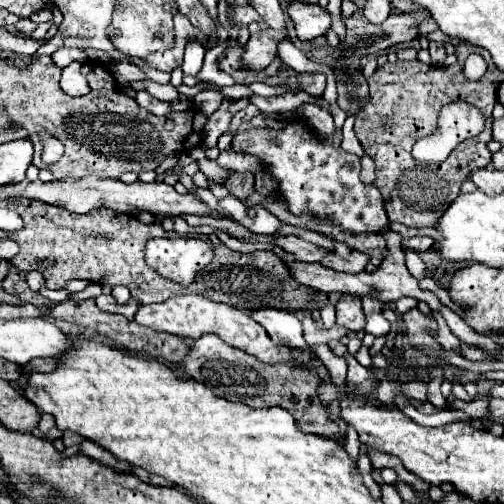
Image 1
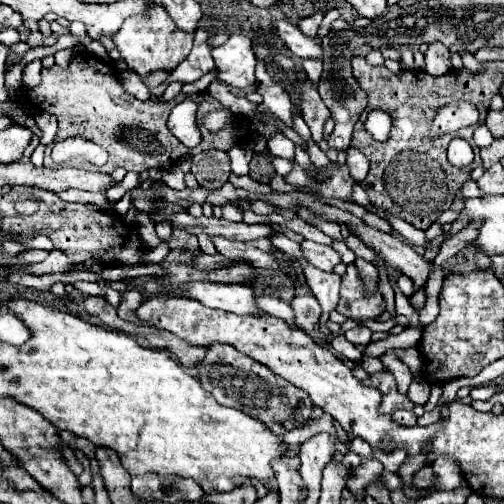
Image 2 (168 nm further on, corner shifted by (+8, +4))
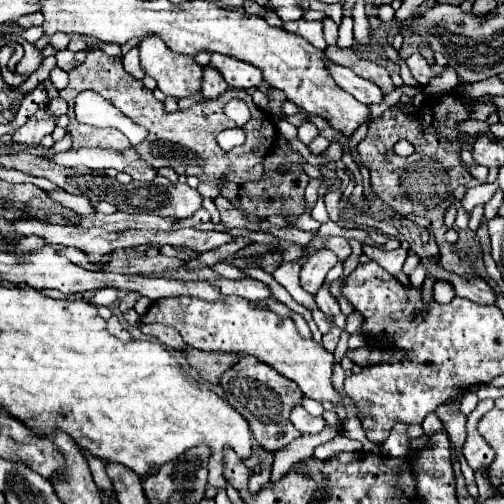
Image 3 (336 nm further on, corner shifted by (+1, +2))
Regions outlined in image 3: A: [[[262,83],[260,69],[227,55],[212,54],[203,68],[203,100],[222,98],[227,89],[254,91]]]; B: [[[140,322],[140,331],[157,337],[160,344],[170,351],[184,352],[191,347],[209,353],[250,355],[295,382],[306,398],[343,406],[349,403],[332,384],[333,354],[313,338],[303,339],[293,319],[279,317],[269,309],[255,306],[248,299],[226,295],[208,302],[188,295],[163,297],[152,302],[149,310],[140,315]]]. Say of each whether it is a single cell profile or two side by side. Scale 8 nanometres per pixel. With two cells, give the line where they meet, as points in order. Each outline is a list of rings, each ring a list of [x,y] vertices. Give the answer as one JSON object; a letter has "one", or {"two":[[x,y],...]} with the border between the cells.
{"A":{"two":[[207,66],[217,71],[230,88]]},"B":{"two":[[141,323],[159,323],[172,326],[188,346]]}}

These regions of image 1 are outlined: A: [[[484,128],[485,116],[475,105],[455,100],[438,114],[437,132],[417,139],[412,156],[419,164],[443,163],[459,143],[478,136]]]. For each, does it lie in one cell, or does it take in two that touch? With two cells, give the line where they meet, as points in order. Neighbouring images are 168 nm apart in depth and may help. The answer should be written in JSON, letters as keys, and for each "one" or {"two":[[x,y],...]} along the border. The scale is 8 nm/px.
{"A":"one"}

